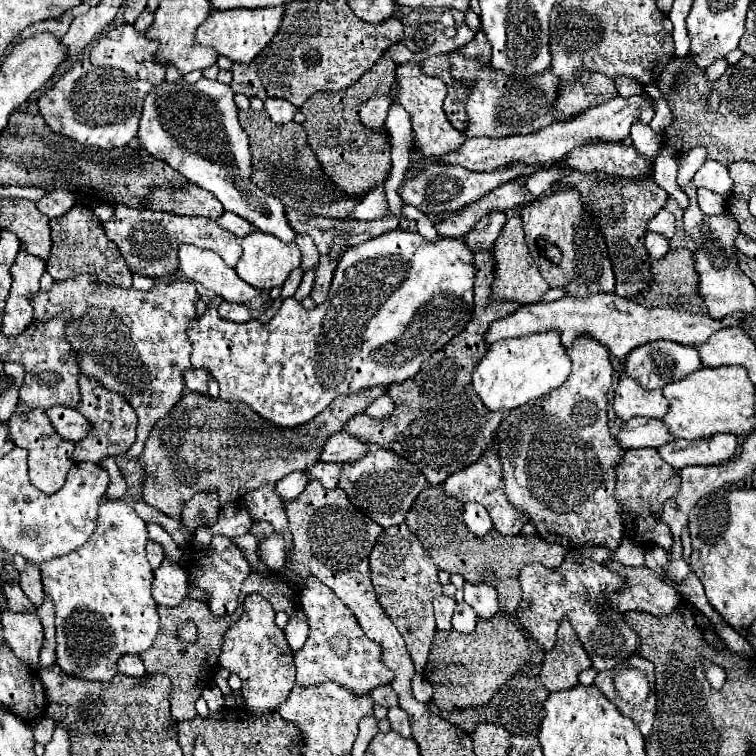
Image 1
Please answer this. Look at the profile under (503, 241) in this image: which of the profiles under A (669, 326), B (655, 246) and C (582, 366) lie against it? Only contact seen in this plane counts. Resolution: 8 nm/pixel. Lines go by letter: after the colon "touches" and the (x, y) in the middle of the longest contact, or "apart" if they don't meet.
A: touches (530, 303)
B: apart
C: apart

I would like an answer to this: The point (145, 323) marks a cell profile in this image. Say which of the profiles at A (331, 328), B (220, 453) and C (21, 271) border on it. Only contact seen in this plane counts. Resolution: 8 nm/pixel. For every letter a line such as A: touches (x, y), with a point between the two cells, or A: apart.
A: touches (190, 342)
B: touches (158, 421)
C: touches (31, 304)

